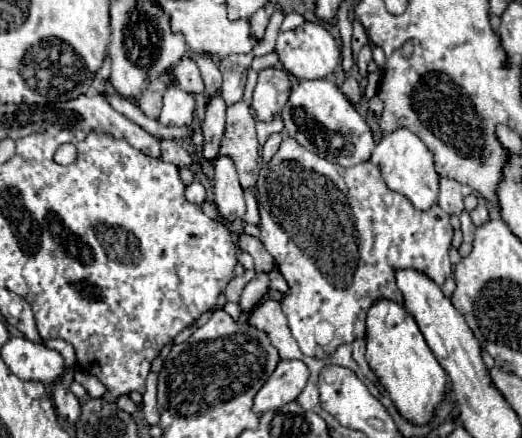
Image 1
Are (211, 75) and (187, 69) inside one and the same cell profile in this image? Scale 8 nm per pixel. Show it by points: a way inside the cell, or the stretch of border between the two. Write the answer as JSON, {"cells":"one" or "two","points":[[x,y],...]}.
{"cells":"two","points":[[193,55],[195,63],[197,63],[198,68],[200,69],[201,77],[203,78],[205,84],[204,94]]}

